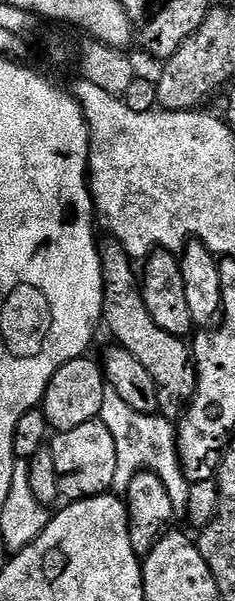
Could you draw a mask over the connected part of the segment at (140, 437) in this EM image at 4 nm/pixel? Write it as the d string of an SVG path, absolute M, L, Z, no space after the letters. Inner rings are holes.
M109 387L104 390L99 422L106 425L106 429L110 431L117 454L117 468L111 492L119 495L127 494L129 483L133 477L138 472L150 471L162 481L176 514L185 514L191 483L182 473L181 461L178 457L177 426L159 413L155 415L142 414L131 409L130 405L127 405L126 401L122 400L122 397Z

